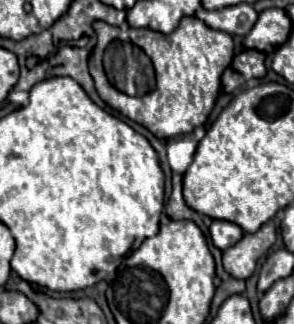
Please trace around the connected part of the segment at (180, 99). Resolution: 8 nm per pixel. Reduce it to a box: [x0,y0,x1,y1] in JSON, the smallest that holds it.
[90,17,234,139]

